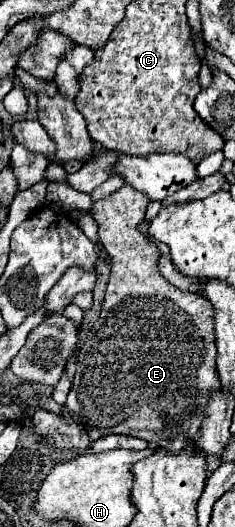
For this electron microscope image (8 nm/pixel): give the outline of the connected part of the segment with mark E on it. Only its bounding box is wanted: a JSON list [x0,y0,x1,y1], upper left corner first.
[65,186,219,452]

